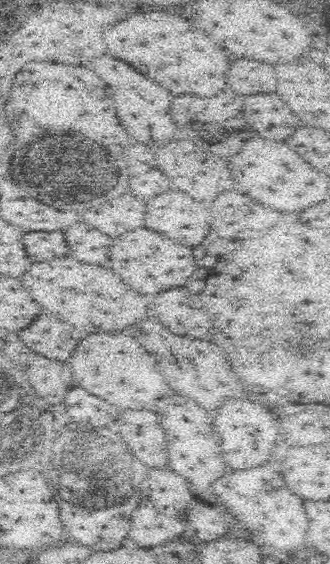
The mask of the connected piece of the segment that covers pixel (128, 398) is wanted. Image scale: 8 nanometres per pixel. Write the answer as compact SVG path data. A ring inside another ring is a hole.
M126 332L83 333L70 351L66 363L73 381L120 408L150 408L158 402L164 390L168 390L168 382L164 380L156 359Z

